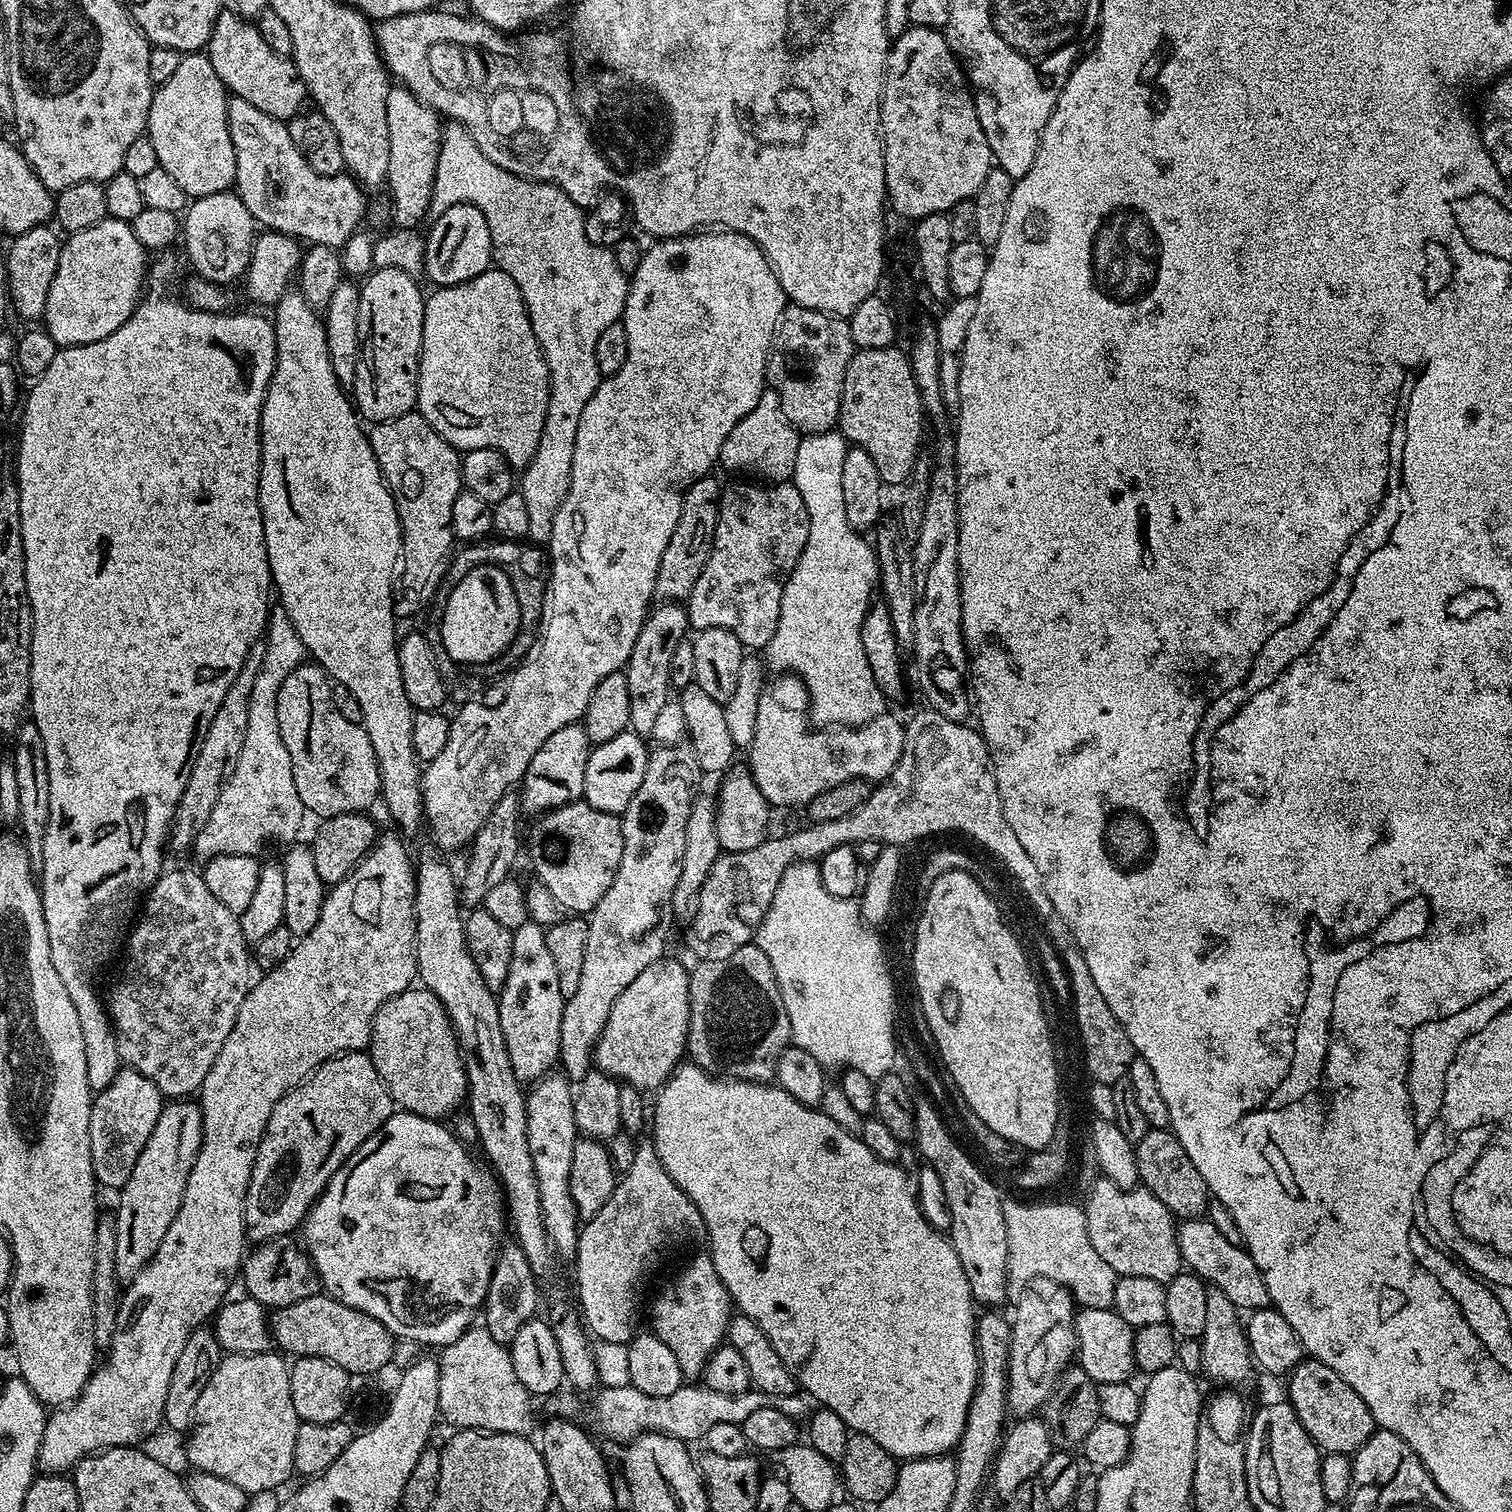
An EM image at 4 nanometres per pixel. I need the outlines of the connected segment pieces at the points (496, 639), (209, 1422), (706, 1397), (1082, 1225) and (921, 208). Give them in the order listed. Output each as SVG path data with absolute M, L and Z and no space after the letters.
M482 564L479 568L463 573L452 585L453 593L446 602L445 613L442 614L441 636L446 652L460 666L472 664L479 666L488 664L492 659L504 654L510 647L520 624L519 602L515 597L516 585L510 582L504 569L495 564Z
M275 1351L233 1352L221 1359L198 1398L195 1427L186 1436L187 1463L195 1471L226 1478L226 1482L242 1486L249 1494L276 1492L279 1484L286 1483L288 1475L293 1475L294 1434L298 1434L302 1421L296 1417L294 1398L290 1398L290 1368L283 1359Z
M631 1386L623 1387L601 1387L595 1393L596 1401L592 1404L592 1416L596 1419L597 1430L612 1440L624 1440L623 1442L631 1441L643 1432L661 1432L685 1442L693 1442L699 1436L714 1431L719 1424L743 1425L744 1420L754 1414L754 1410L763 1408L780 1408L782 1414L793 1418L807 1417L810 1412L809 1401L800 1394L770 1397L755 1390L742 1394L718 1394L718 1390L703 1386L685 1386L674 1390L674 1394L666 1394L666 1398L654 1398L654 1394L642 1394L642 1390Z
M1011 1204L1004 1205L1004 1217L1006 1218L1006 1234L1008 1235L1008 1287L1012 1290L1023 1290L1032 1283L1033 1280L1039 1278L1042 1280L1053 1280L1067 1288L1072 1293L1077 1305L1085 1308L1112 1308L1114 1302L1114 1286L1117 1282L1116 1271L1112 1269L1102 1257L1099 1256L1098 1250L1094 1250L1094 1246L1090 1246L1090 1234L1086 1230L1086 1218L1084 1217L1083 1207L1077 1204Z
M909 26L904 29L904 33L891 41L888 49L888 65L884 71L884 93L880 99L880 134L884 142L884 190L886 200L891 211L893 208L898 215L905 216L909 222L915 222L930 214L951 212L958 202L976 197L982 182L986 182L986 174L990 174L990 170L994 167L990 142L986 142L982 122L978 122L976 98L968 83L968 77L964 74L961 61L952 53L952 47L948 45L948 39L945 38L941 29Z

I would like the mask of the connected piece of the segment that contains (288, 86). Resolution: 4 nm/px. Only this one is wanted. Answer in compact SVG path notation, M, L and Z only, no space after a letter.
M221 10L216 15L214 30L208 39L206 55L210 58L210 62L214 62L214 71L218 73L218 78L222 78L225 88L232 96L246 98L246 102L258 106L262 114L270 114L287 122L305 107L306 89L291 59L287 55L279 56L268 44L271 44L269 37L262 35L259 27L251 19L240 16L235 10Z

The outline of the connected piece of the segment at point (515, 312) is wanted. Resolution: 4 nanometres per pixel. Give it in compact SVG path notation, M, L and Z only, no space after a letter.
M489 267L488 271L478 274L461 284L445 284L435 289L433 296L429 295L424 302L424 321L422 322L422 346L420 347L420 377L418 378L418 390L416 391L416 408L421 416L425 416L428 425L439 430L447 444L457 450L470 448L493 448L501 452L513 469L523 469L525 463L532 458L532 453L538 450L540 441L540 428L546 422L546 406L548 405L548 385L550 373L546 358L540 351L538 338L534 338L528 311L524 305L522 294L510 278L498 267Z

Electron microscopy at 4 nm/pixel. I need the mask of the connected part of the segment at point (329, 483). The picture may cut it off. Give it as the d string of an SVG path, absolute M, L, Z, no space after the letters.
M299 290L285 292L274 306L274 334L276 335L276 365L272 381L268 383L268 393L262 406L260 415L260 509L262 510L262 522L264 523L264 541L266 542L266 554L272 571L272 582L275 591L280 591L279 607L286 610L290 622L294 622L294 630L298 630L298 638L308 648L308 656L319 664L335 683L346 686L354 698L358 698L358 706L362 706L362 723L366 734L370 738L370 746L374 746L374 754L378 758L378 770L380 771L380 796L382 804L388 807L392 820L401 828L399 831L416 832L425 823L424 799L420 793L420 778L422 775L421 761L414 754L414 742L410 738L410 726L412 725L412 703L406 698L406 686L402 686L402 670L398 666L398 631L396 623L398 617L392 611L394 599L394 581L398 576L398 565L402 560L402 537L400 534L400 519L396 503L392 497L392 491L384 480L384 474L380 470L380 464L372 449L372 442L353 401L346 393L345 385L338 382L334 374L334 366L330 366L330 350L326 350L326 330L323 319L318 315L317 309L306 302L306 298Z

